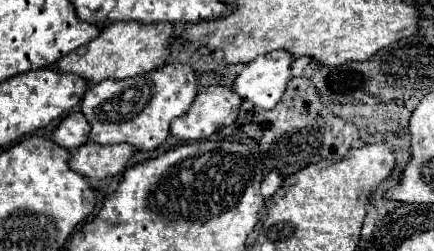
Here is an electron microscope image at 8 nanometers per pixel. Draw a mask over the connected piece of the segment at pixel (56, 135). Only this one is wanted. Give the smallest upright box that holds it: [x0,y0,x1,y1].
[50,112,88,150]

